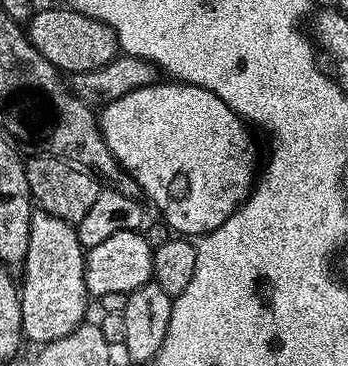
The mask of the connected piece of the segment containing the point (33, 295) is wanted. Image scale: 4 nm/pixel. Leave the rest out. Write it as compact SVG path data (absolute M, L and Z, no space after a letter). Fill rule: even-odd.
M32 209L29 228L29 248L21 267L21 320L23 336L29 343L46 344L69 336L82 326L87 314L89 295L85 284L83 259L85 248L79 243L79 231L74 225L49 212Z

